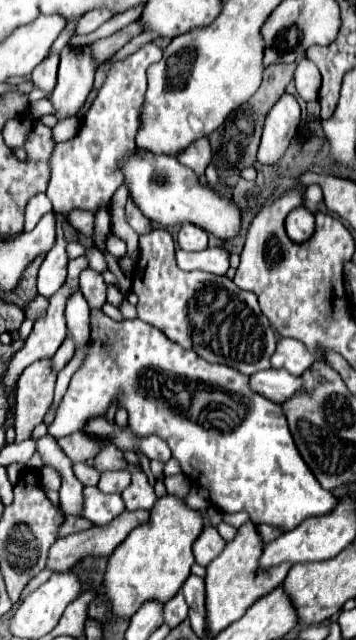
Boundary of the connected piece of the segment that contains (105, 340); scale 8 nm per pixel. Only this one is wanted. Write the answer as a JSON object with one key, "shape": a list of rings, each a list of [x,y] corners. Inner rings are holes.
{"shape":[[[92,310],[90,318],[92,338],[88,344],[88,358],[72,376],[68,392],[58,406],[56,420],[48,426],[48,434],[52,438],[62,438],[82,430],[82,424],[86,424],[88,418],[106,414],[110,402],[116,398],[118,406],[128,410],[128,420],[134,434],[158,434],[162,440],[166,440],[172,456],[180,462],[184,476],[194,486],[212,492],[212,504],[224,514],[246,510],[254,524],[272,524],[282,530],[292,530],[302,520],[310,516],[322,516],[338,504],[328,490],[318,486],[318,480],[310,474],[306,462],[302,462],[294,440],[290,438],[282,406],[270,402],[262,394],[256,394],[250,388],[248,376],[230,366],[212,364],[204,358],[198,358],[194,350],[184,350],[182,346],[170,342],[160,330],[146,326],[142,320],[114,322],[102,310]],[[214,392],[228,396],[226,404],[218,402]]]}

